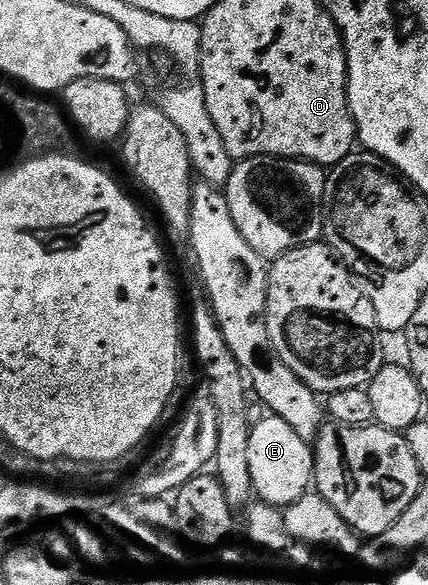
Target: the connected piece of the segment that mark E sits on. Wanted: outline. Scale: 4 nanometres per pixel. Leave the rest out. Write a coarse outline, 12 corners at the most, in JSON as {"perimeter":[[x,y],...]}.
{"perimeter":[[264,416],[250,436],[252,493],[272,506],[309,493],[313,447]]}

